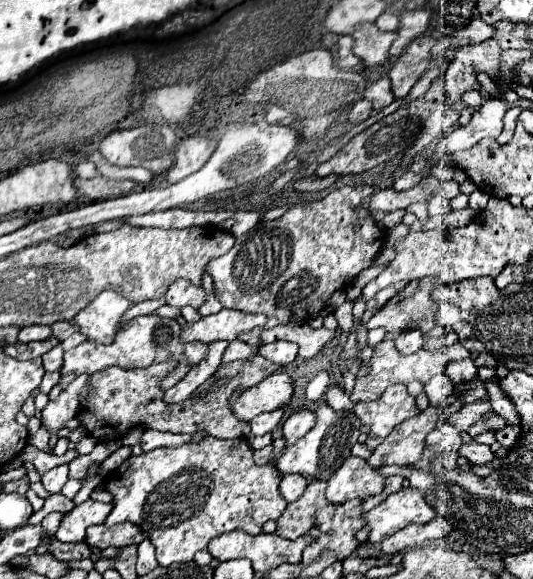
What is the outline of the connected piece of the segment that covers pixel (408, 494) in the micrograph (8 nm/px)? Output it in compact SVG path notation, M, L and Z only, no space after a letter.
M400 488L396 494L390 494L380 506L376 506L364 514L366 526L370 528L370 542L382 542L390 534L394 534L410 524L428 524L430 520L434 520L434 516L436 516L434 508L430 508L430 504L426 504L424 496L422 496L422 492L418 492L414 488Z

